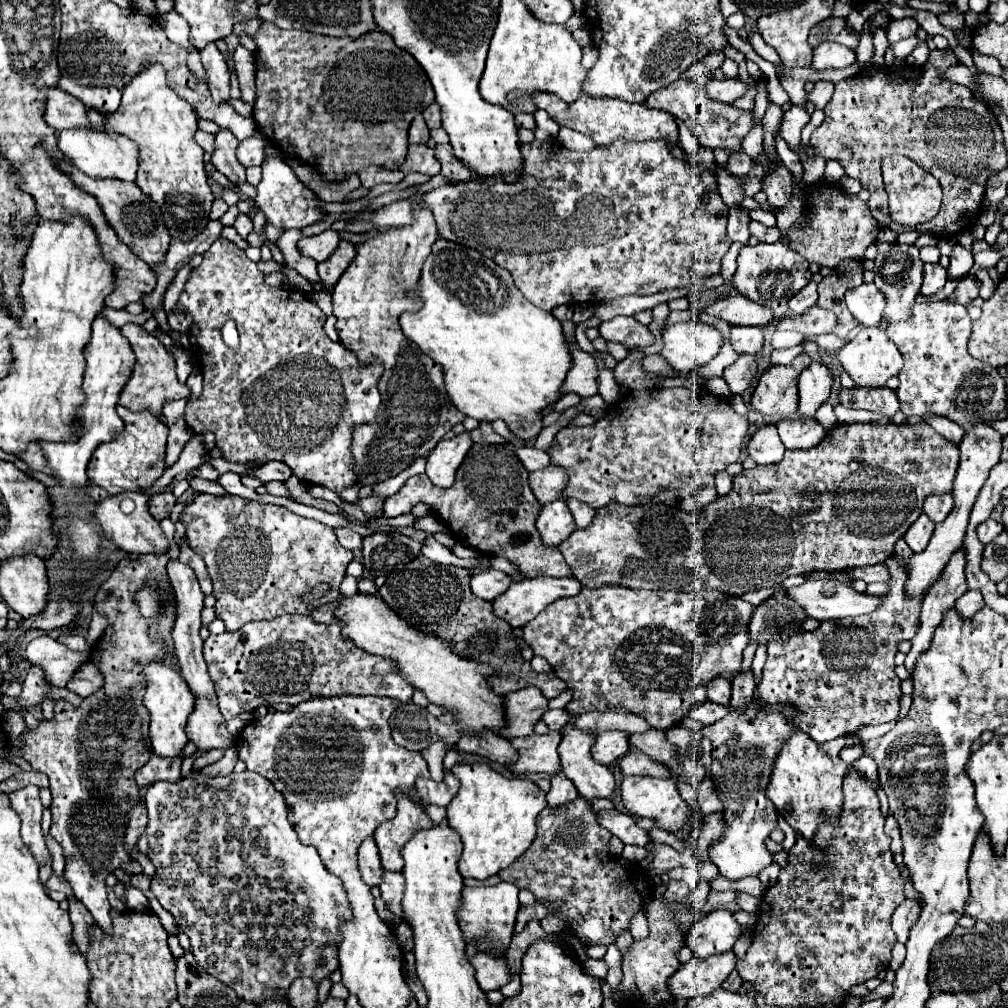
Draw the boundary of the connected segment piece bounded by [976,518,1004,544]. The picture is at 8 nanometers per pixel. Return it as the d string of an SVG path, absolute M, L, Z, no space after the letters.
M986 520L986 522L982 522L980 524L980 528L976 528L976 532L978 532L978 538L980 538L980 542L982 544L988 544L994 536L998 536L1000 532L1004 530L1004 526L1000 524L1000 522L996 522L996 520Z

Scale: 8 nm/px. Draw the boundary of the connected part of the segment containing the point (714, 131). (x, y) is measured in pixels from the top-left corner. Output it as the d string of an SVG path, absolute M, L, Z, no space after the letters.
M710 52L708 56L694 62L684 74L680 74L680 78L676 82L652 92L646 100L646 106L666 110L666 112L682 118L688 124L688 128L694 132L694 136L698 138L700 146L726 148L728 152L736 152L736 150L740 150L742 138L752 128L752 114L742 112L730 104L716 104L714 100L708 100L706 92L704 92L708 72L714 68L720 68L722 62L724 62L724 52Z

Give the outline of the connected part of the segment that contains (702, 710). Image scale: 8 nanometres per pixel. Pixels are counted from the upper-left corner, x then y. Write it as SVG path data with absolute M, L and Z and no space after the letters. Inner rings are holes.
M704 702L700 708L692 708L692 712L690 712L690 716L694 720L698 720L702 726L714 724L714 722L722 720L726 714L728 714L728 708L712 704L712 702Z

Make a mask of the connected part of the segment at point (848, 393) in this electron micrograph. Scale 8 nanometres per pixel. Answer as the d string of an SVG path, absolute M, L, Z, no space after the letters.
M854 386L854 388L842 388L838 392L840 404L846 408L864 408L864 410L874 410L882 416L892 418L894 412L898 410L898 396L894 390L888 386L880 388L864 388L864 386Z

